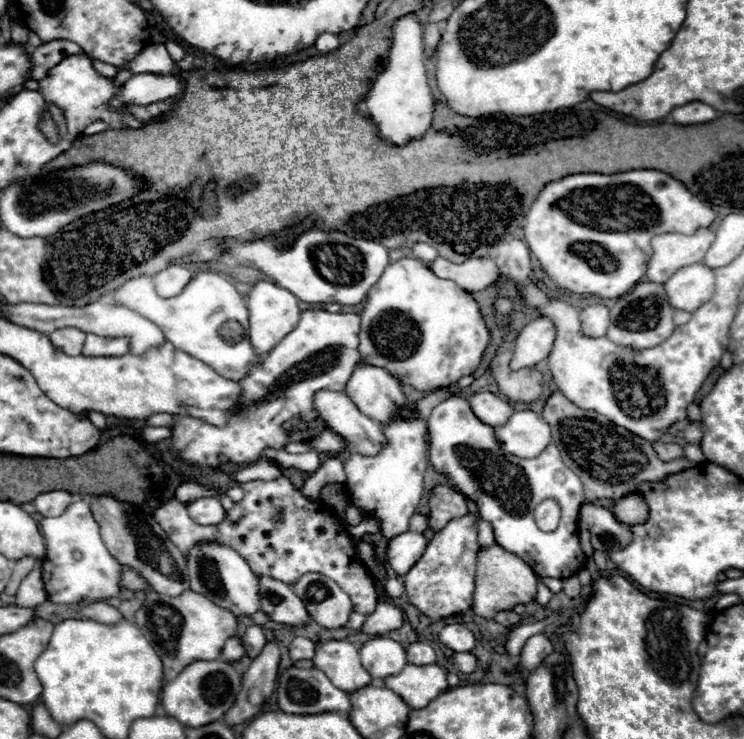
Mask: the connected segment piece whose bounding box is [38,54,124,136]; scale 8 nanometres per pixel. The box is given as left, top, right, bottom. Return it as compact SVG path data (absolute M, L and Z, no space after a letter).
M86 54L66 56L60 64L50 68L48 74L38 84L40 84L38 92L44 96L44 100L50 104L56 104L64 112L70 136L80 136L84 128L94 120L104 120L110 128L124 128L120 120L124 110L112 110L108 106L108 100L116 92L116 86L112 84L112 80L106 80L96 74L92 60Z

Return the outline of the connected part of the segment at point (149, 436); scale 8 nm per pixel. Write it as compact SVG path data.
M142 426L140 436L144 442L158 442L164 438L170 438L170 428L152 428L152 426Z

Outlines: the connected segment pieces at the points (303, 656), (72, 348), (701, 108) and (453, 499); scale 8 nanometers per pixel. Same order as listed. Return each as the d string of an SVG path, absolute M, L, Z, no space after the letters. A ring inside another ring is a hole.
M298 636L290 644L290 658L294 662L298 662L298 660L312 660L314 652L316 652L316 644L312 640L308 640L308 638Z
M60 328L60 330L56 330L56 332L50 334L50 340L64 354L78 356L82 352L82 346L84 346L84 336L86 334L80 332L78 328Z
M688 102L672 110L672 118L676 124L706 124L718 118L716 110L704 102Z
M436 484L430 492L430 528L432 532L440 532L440 528L444 528L444 524L448 524L448 520L460 518L468 514L468 504L464 494L460 494L458 490L444 486L444 484Z

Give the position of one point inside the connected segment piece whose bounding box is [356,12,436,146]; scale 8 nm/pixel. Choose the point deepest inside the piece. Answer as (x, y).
(399, 103)

